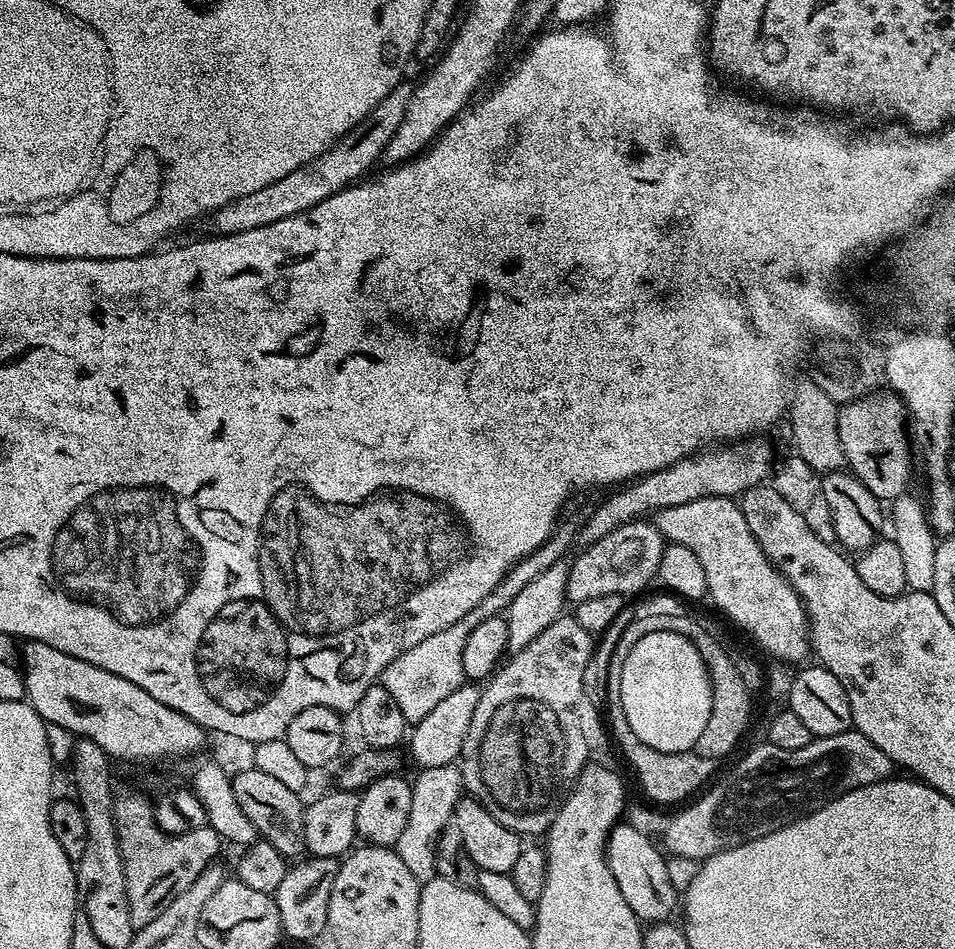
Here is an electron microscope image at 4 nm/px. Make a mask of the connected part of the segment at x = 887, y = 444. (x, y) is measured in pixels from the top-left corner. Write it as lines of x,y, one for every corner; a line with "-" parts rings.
873,390
858,400
852,400
849,404
843,405
838,414
838,438
842,438
842,450
844,451
845,465
850,469
853,476
856,476
881,502
891,502
900,495
907,493
908,479
912,476
912,448
908,445
910,440
910,417
904,407
903,400
891,390

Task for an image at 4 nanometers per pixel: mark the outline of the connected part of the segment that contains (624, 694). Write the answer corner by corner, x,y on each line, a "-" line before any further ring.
654,632
640,638
626,654
620,697
630,730
659,752
691,752
710,719
708,668
694,644
680,633

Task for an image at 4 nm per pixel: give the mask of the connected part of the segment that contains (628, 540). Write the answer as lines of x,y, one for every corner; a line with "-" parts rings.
641,518
631,524
618,526
618,530
606,534
606,538
587,545
584,553
576,561
571,561
567,599
573,605
578,605
586,602
586,598
598,598
601,594
631,597
631,592
640,592
651,580
657,579
665,547
664,535
657,530
655,523
647,519

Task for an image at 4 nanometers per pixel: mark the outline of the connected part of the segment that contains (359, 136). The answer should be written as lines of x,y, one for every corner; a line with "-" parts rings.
401,82
386,98
382,98
382,102
378,102
378,106
370,114
366,114
366,118
362,118
362,122
358,122
342,138
334,141
322,154
318,154
318,158
310,158
306,166
290,170
286,178
278,178
278,182
270,182
270,186
254,190
254,194
246,194
246,198
238,198
217,208
210,216
211,231
217,236
229,236
242,230
258,230
258,226
282,222
282,218
290,218
294,214
310,210
318,206
318,202
359,181
372,162
383,155
384,147
398,128
398,122
402,122
402,114
405,113
408,99
412,97
412,90
411,83

